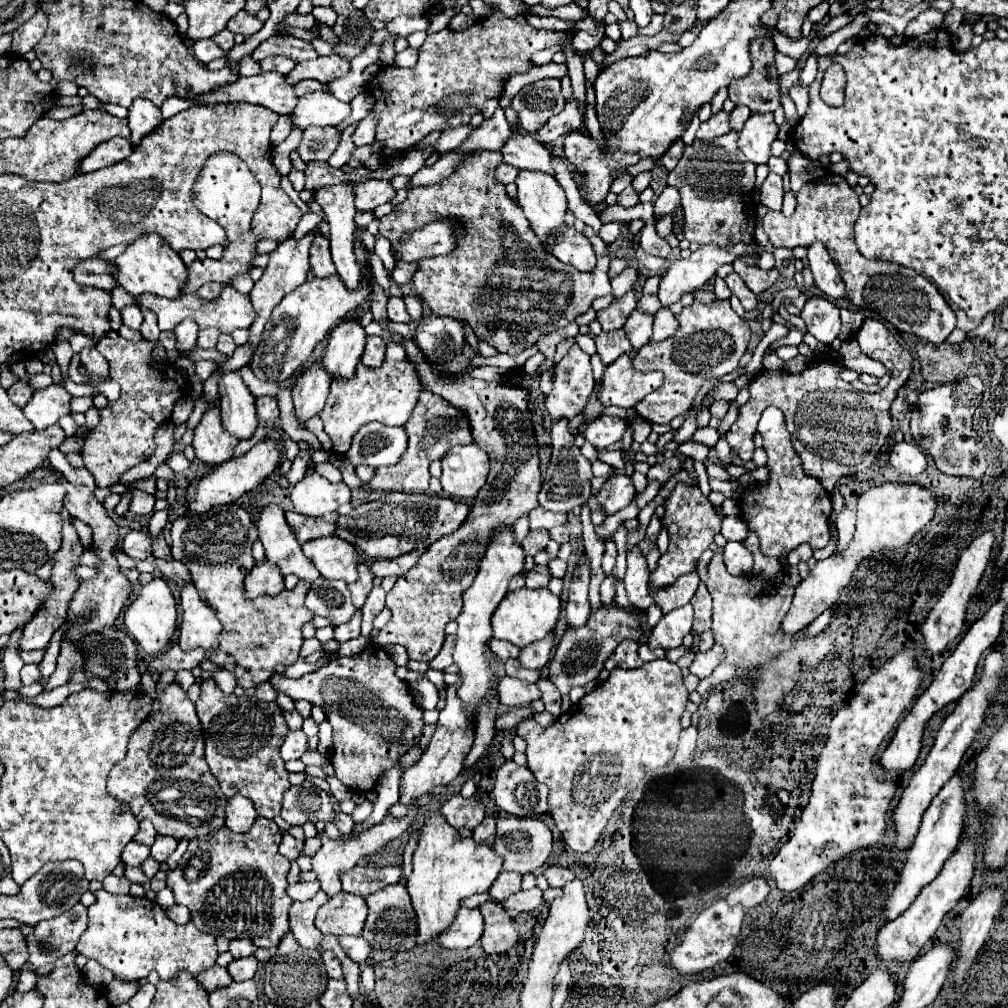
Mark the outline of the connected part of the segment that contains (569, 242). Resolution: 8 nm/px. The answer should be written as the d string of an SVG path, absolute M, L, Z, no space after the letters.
M564 231L564 239L556 243L556 251L552 251L552 255L580 271L592 271L596 267L592 243L584 233L578 231Z

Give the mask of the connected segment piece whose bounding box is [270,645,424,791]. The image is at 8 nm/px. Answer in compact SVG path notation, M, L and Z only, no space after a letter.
M368 645L362 653L332 661L300 679L288 679L282 673L274 673L270 685L294 701L300 697L324 709L334 729L330 761L336 769L336 777L350 789L374 789L378 777L388 771L408 747L420 741L424 727L422 709L414 703L408 683L396 677L396 663L378 645Z

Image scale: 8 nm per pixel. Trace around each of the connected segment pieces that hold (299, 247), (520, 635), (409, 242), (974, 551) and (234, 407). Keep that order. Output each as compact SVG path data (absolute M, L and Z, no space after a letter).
M318 227L308 231L302 239L286 239L286 243L278 245L278 249L270 255L270 261L264 269L264 275L260 277L260 281L254 283L254 289L250 291L250 299L252 299L252 305L254 305L254 311L256 311L256 321L250 325L250 337L252 337L252 343L258 345L260 341L260 335L264 331L264 325L266 321L270 319L270 313L274 311L274 307L280 303L280 299L284 299L290 291L298 289L300 283L306 281L306 275L308 275L308 269L310 269L310 263L308 263L308 247L312 243L312 239L316 237L314 233L320 231Z
M522 587L518 591L508 593L502 599L502 603L492 615L492 629L494 629L494 637L512 641L514 645L522 649L528 643L542 639L550 629L554 629L558 617L560 617L560 597L558 595L550 593L546 587L544 589Z
M450 221L430 223L426 229L414 231L412 235L404 235L402 243L392 247L396 261L420 261L434 255L446 255L456 245L454 229Z
M984 531L980 537L976 537L968 549L962 553L960 561L958 561L958 567L954 569L954 575L952 575L952 581L950 585L946 587L944 595L940 597L940 601L932 607L932 611L928 613L924 625L922 625L922 633L924 633L924 639L926 639L926 651L930 655L936 655L936 653L942 653L944 647L954 641L956 637L960 637L966 621L964 621L964 615L966 615L966 609L968 609L968 603L970 599L976 595L976 589L980 585L980 579L982 579L982 573L986 569L986 565L990 563L992 555L994 555L994 531Z
M234 371L224 373L218 379L218 391L220 391L220 411L224 429L238 441L250 439L258 427L254 407L256 397L250 393L242 377Z

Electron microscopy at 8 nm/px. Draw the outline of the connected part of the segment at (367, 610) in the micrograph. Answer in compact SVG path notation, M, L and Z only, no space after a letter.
M374 587L362 607L362 613L364 613L364 619L362 619L362 635L366 639L370 639L370 631L374 627L374 617L386 607L386 591L382 587Z

